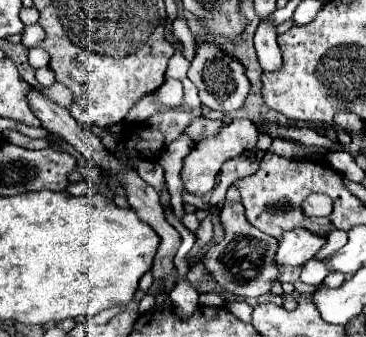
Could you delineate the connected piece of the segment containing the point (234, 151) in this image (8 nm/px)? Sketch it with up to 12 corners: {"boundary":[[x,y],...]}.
{"boundary":[[232,120],[184,160],[190,194],[216,186],[222,164],[256,148],[252,120]]}

